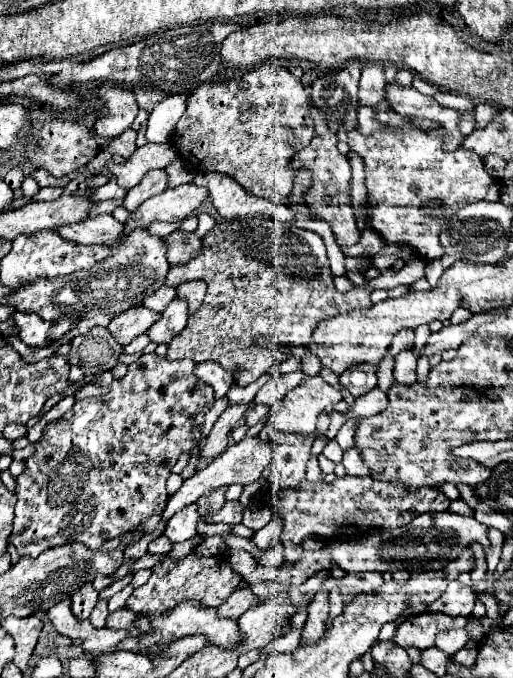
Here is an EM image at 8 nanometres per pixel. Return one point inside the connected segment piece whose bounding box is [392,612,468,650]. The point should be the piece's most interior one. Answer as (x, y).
(421, 632)

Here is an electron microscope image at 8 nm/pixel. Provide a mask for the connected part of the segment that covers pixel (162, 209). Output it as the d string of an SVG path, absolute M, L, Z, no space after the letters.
M182 184L176 188L166 188L164 192L148 198L136 212L126 220L126 230L148 228L152 222L176 222L190 212L194 212L208 198L208 190L196 184Z

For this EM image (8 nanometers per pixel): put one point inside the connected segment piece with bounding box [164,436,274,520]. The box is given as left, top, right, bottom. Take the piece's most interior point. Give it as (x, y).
(242, 463)

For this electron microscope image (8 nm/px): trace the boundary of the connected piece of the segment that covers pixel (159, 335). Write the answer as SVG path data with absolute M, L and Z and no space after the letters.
M174 298L164 310L160 320L148 330L148 336L156 344L168 344L176 334L184 330L188 322L188 306L182 298Z

